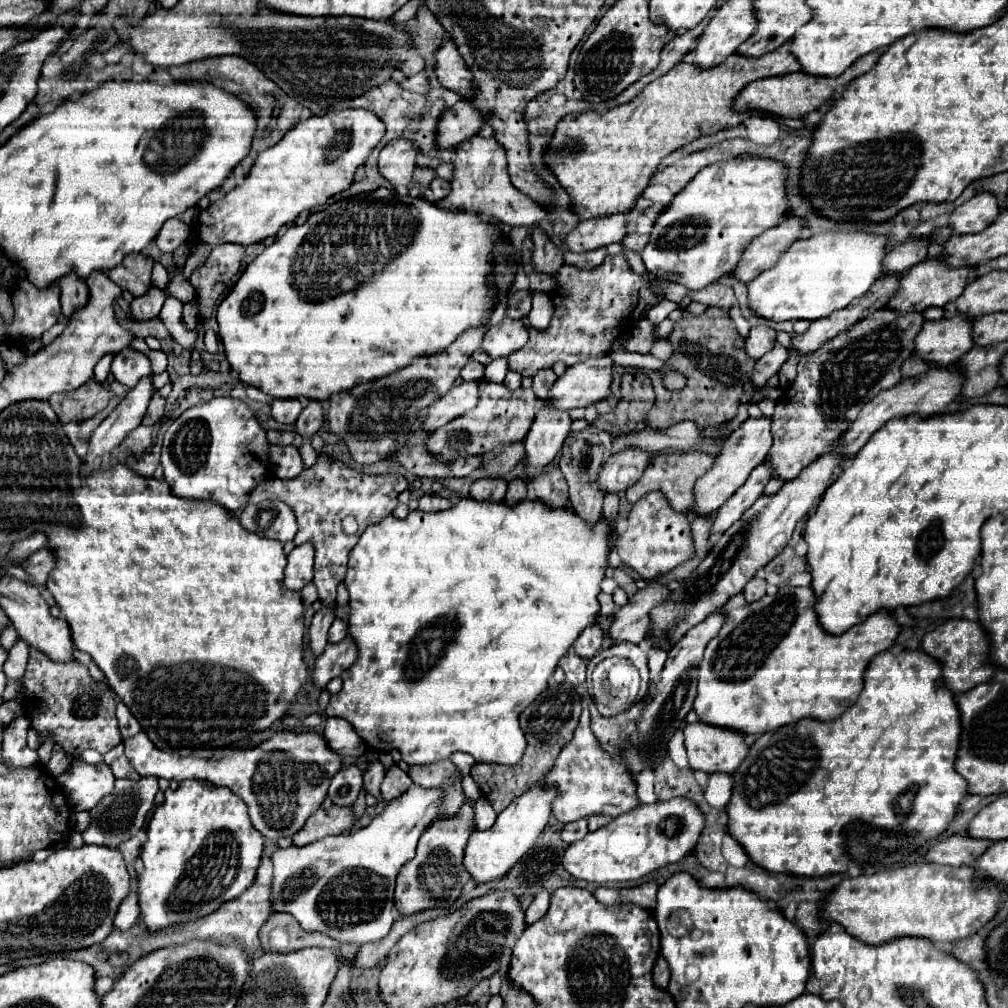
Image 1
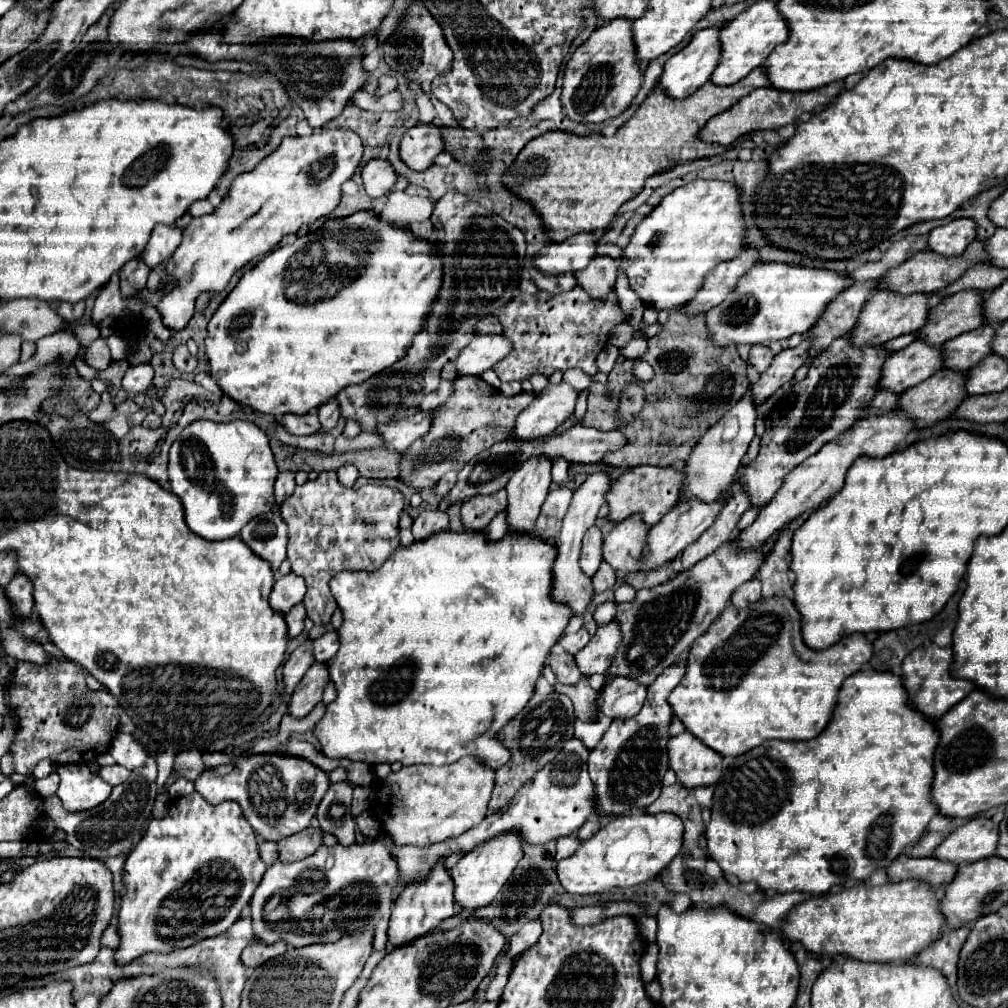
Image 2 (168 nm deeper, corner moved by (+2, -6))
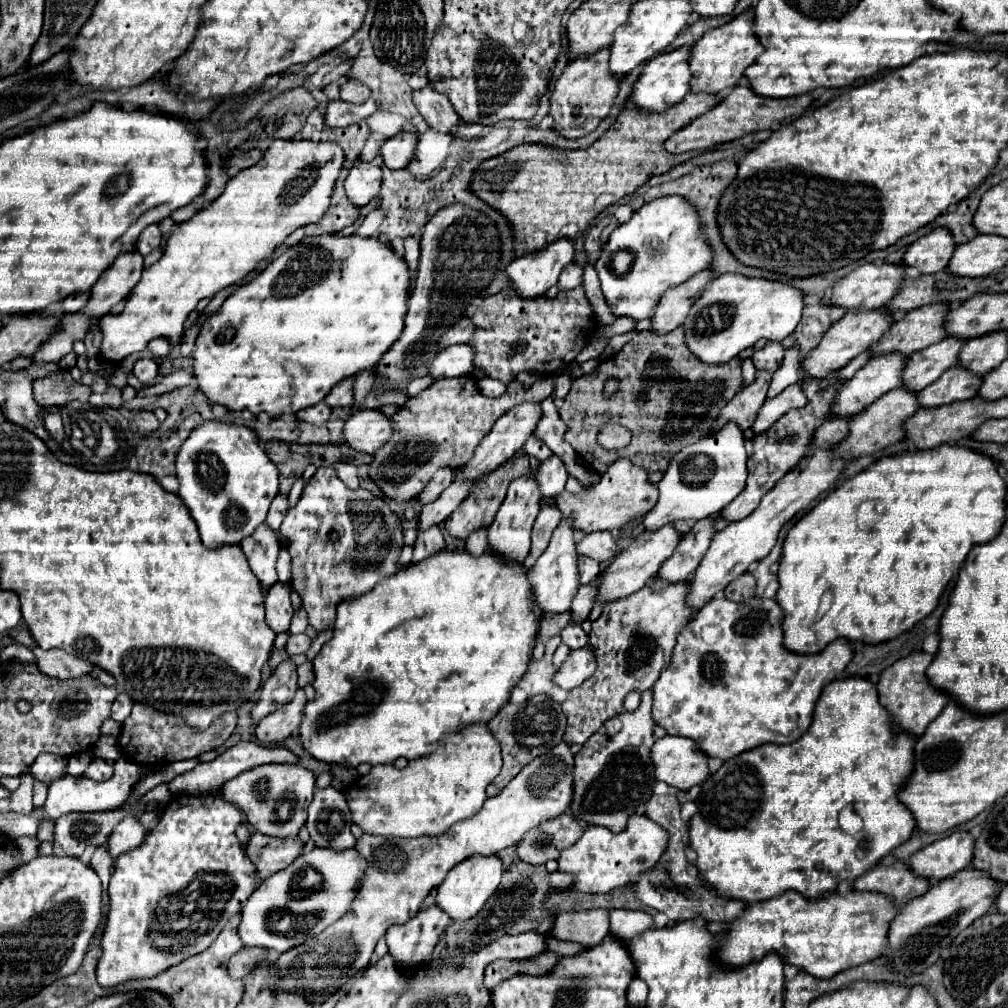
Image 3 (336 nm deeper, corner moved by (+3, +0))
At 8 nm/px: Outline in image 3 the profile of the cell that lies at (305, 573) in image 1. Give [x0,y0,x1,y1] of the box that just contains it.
[265,584,293,632]

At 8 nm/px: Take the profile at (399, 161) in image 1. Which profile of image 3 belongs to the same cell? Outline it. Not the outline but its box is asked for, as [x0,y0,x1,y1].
[345,162,381,206]

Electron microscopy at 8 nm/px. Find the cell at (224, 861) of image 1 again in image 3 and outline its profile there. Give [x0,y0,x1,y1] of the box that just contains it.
[97,794,259,988]

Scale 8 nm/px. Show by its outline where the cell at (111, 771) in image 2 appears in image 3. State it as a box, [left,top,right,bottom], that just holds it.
[83,758,113,782]

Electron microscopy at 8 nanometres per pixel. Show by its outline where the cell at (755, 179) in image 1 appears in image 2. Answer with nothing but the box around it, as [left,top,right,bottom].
[622,180,746,310]

